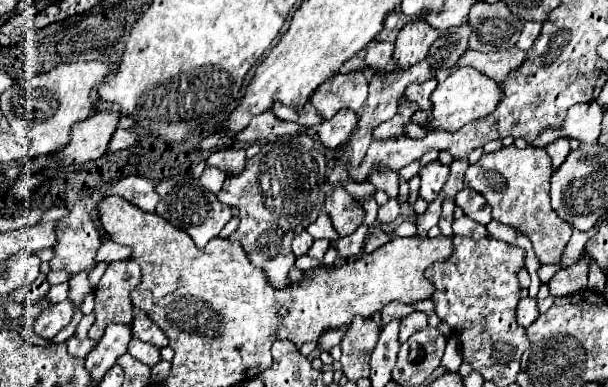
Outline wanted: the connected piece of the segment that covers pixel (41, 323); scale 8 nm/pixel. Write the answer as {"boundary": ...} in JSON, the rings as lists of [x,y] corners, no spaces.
{"boundary":[[[70,301],[54,303],[48,309],[40,313],[40,317],[34,321],[34,333],[42,339],[52,339],[58,331],[62,331],[74,317],[76,305]]]}

